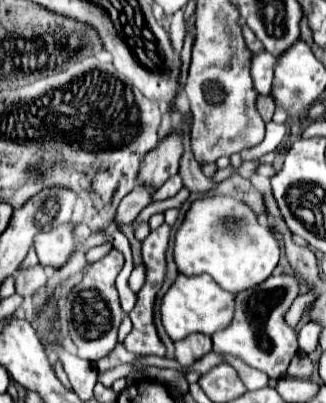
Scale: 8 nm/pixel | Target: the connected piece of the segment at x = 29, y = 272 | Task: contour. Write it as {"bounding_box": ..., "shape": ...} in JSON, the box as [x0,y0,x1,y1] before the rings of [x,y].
{"bounding_box":[16,263,46,297],"shape":[[[40,263],[34,267],[24,267],[16,275],[16,293],[22,297],[34,295],[44,285],[46,285],[46,273]]]}

